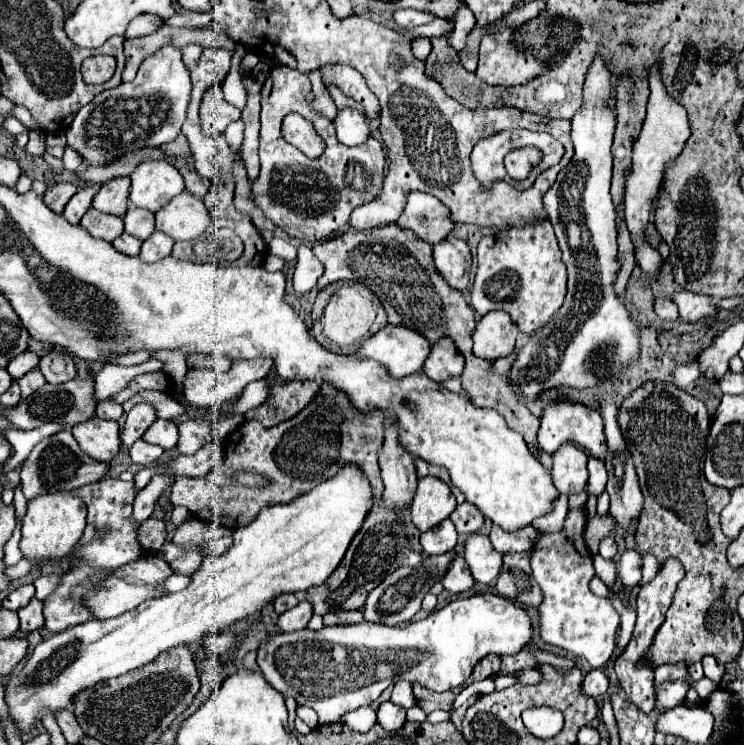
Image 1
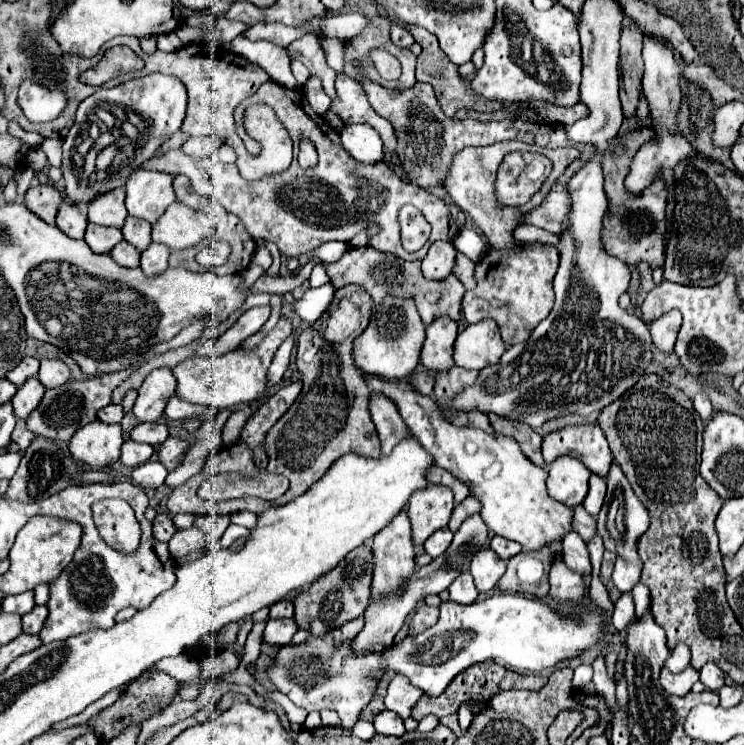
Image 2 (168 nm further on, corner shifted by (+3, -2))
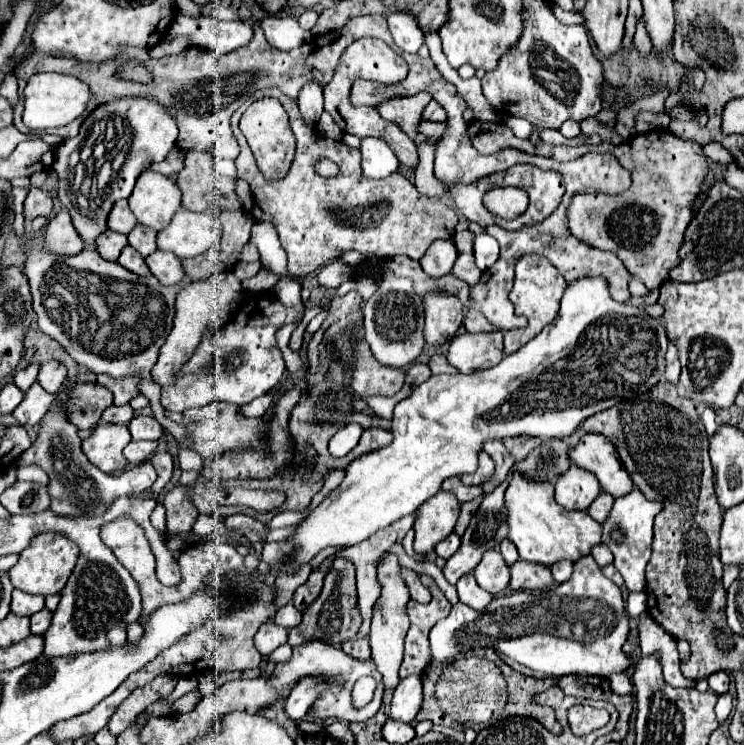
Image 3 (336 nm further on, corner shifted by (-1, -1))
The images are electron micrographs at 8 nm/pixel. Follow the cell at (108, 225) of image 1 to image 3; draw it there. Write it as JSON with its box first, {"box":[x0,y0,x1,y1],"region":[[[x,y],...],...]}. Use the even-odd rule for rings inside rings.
{"box":[98,231,128,261],"region":[[[106,231],[98,237],[98,253],[106,259],[106,261],[118,261],[122,249],[128,245],[126,235],[122,233],[114,233],[114,231]]]}

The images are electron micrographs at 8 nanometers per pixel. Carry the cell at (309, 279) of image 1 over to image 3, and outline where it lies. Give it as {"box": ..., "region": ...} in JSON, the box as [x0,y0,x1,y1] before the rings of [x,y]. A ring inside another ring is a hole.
{"box":[318,261,352,289],"region":[[[332,261],[318,271],[318,283],[326,289],[338,289],[342,283],[352,279],[352,269],[342,261]]]}

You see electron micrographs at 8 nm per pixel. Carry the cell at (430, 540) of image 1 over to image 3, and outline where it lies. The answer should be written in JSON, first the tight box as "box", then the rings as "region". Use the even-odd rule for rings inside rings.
{"box":[436,533,460,559],"region":[[[454,533],[454,535],[448,535],[442,543],[436,545],[436,555],[442,557],[442,559],[450,559],[460,547],[460,537]]]}

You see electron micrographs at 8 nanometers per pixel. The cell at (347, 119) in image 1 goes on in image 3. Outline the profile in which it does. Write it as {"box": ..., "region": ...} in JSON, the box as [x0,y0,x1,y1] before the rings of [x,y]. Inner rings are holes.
{"box":[362,139,400,179],"region":[[[362,139],[362,169],[366,177],[372,179],[384,179],[386,175],[392,175],[398,171],[400,161],[392,153],[392,149],[382,139]]]}

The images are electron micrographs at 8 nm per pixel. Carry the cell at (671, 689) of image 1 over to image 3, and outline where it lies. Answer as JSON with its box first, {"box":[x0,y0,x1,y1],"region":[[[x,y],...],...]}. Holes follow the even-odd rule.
{"box":[638,611,694,687],"region":[[[646,611],[638,619],[638,629],[642,655],[658,653],[666,683],[670,683],[672,687],[694,687],[694,681],[686,679],[680,671],[680,656],[674,637],[668,631],[664,631]]]}

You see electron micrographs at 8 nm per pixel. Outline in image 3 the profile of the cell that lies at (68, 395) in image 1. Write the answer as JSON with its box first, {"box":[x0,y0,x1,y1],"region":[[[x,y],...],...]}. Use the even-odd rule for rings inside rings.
{"box":[66,383,112,429],"region":[[[78,383],[70,391],[66,413],[78,429],[92,429],[98,425],[100,415],[112,405],[112,401],[112,393],[106,387],[98,383]]]}

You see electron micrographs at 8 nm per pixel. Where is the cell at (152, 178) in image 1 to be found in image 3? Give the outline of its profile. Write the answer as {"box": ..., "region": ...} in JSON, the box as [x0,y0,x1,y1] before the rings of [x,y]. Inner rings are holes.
{"box":[128,169,182,231],"region":[[[148,169],[138,177],[128,203],[138,223],[162,231],[172,215],[182,207],[180,195],[182,193],[172,179]]]}

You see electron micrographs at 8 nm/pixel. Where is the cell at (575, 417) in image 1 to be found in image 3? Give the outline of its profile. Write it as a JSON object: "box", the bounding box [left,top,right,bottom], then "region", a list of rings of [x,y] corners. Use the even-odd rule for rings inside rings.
{"box":[570,433,632,497],"region":[[[586,433],[576,447],[570,451],[570,459],[574,465],[590,471],[600,481],[604,493],[612,497],[622,497],[632,491],[632,479],[624,471],[616,447],[610,445],[608,439],[596,433]]]}

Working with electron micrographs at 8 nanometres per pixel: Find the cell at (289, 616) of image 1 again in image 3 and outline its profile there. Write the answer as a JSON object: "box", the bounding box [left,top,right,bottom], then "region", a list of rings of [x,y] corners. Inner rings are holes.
{"box":[254,623,288,657],"region":[[[264,623],[258,633],[254,635],[254,647],[266,657],[270,655],[276,647],[284,645],[288,639],[288,631],[278,627],[276,623]]]}

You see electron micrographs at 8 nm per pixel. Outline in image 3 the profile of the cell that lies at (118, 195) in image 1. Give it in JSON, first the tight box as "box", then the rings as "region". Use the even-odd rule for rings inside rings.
{"box":[108,199,136,235],"region":[[[120,199],[114,203],[114,209],[110,211],[110,217],[108,217],[108,227],[112,231],[124,233],[124,235],[128,235],[136,227],[136,217],[130,211],[126,199]]]}

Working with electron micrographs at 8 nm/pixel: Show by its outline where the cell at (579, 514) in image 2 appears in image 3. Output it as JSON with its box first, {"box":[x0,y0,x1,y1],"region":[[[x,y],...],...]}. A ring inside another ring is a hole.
{"box":[592,545,614,569],"region":[[[606,545],[594,547],[594,549],[592,549],[592,557],[596,559],[596,563],[598,563],[598,567],[600,567],[600,569],[602,569],[602,567],[606,567],[606,565],[610,565],[610,563],[614,561],[614,555],[608,551],[608,547],[606,547]]]}

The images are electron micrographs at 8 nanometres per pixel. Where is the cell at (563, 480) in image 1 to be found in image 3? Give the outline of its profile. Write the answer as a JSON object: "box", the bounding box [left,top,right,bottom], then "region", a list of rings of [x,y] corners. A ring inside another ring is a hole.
{"box":[556,465,598,511],"region":[[[572,465],[556,481],[556,503],[568,511],[586,511],[598,495],[598,479],[576,465]]]}

